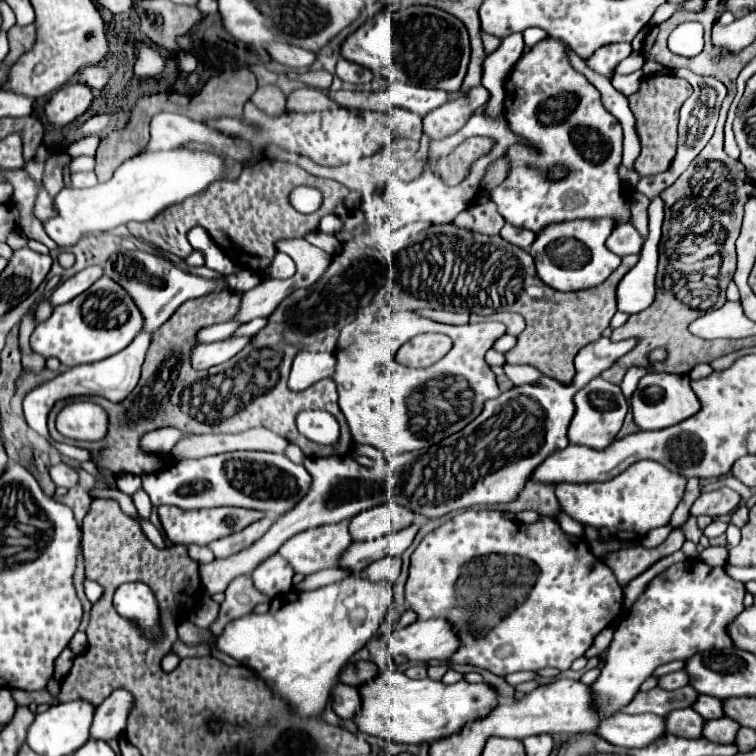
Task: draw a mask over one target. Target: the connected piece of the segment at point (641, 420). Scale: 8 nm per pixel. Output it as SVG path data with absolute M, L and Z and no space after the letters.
M654 373L650 377L650 389L644 391L634 391L632 393L632 415L634 415L634 423L644 429L644 431L652 431L652 429L664 429L670 425L676 425L688 417L692 417L698 409L700 409L700 401L696 399L696 395L692 393L690 387L690 377L688 375L678 375L673 373Z

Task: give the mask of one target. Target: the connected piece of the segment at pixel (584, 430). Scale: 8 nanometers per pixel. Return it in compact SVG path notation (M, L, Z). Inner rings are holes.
M602 377L592 379L584 389L580 389L574 395L574 405L576 405L576 413L574 413L570 427L568 427L570 443L586 445L586 447L592 447L592 449L608 447L614 441L616 433L620 431L622 421L628 413L628 403L626 403L620 387L604 381Z

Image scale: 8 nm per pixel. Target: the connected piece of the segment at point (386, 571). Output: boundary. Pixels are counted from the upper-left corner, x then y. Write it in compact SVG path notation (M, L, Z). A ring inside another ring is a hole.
M384 557L384 559L370 563L356 575L360 575L362 579L370 579L370 581L394 581L400 575L400 569L402 569L400 557Z

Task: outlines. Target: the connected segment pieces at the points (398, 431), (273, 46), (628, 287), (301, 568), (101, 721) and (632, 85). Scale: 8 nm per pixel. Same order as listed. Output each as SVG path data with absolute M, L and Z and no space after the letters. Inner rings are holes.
M382 307L374 315L362 315L348 323L338 337L336 345L336 367L332 373L332 379L338 387L338 403L342 413L348 419L350 433L356 443L372 445L386 453L406 453L416 449L426 449L436 445L438 441L454 435L464 425L468 425L474 417L480 415L484 401L494 399L500 395L500 389L496 385L496 377L490 371L490 367L484 361L484 353L492 347L492 343L506 333L506 327L496 321L486 323L466 323L466 325L444 325L426 317L420 317L412 311L392 311L390 307ZM418 333L446 333L452 337L454 345L450 353L446 353L438 363L426 369L400 369L400 363L396 363L396 351L402 343L412 339Z
M272 41L268 47L268 53L274 61L286 65L286 67L292 67L292 69L298 69L298 67L310 67L316 59L314 53L306 51L306 49L300 49L300 47L292 47L292 45L284 45L284 43L276 43Z
M656 197L648 207L650 233L640 251L640 261L634 269L622 277L616 289L616 305L622 313L640 313L652 305L656 295L656 265L658 265L658 243L664 219L664 203Z
M350 519L296 533L280 547L278 553L290 561L296 573L302 573L302 575L336 567L338 557L354 541L350 537L348 523Z
M114 689L114 693L110 693L110 697L106 697L102 705L98 705L90 737L104 741L118 739L126 729L126 719L132 707L134 695L130 695L130 691L126 689Z
M636 71L636 73L630 73L630 75L614 75L610 81L612 81L614 89L620 91L622 95L632 95L632 93L638 91L642 77L644 77L644 73Z

